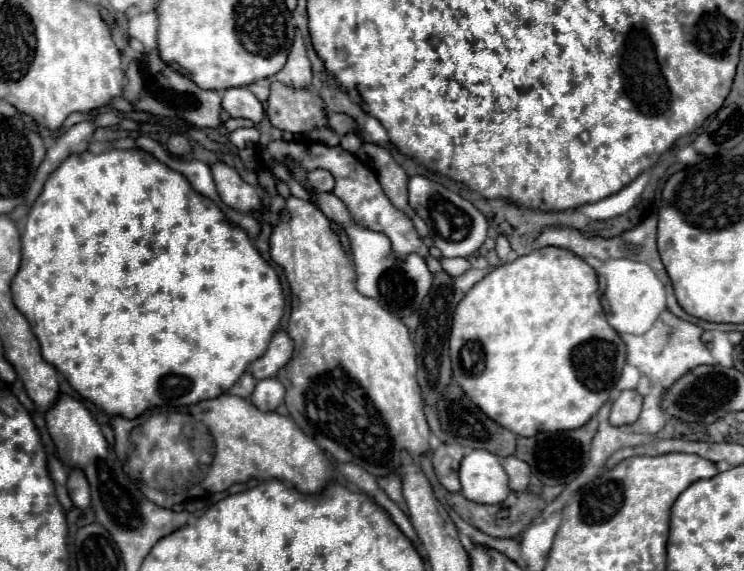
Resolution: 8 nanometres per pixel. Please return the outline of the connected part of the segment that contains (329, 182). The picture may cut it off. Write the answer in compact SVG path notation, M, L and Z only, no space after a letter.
M313 170L307 174L307 180L309 180L309 186L319 192L331 192L335 186L335 178L329 170Z

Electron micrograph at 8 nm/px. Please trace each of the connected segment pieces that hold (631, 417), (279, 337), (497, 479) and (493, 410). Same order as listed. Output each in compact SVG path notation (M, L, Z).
M623 390L617 400L611 406L611 416L609 422L613 426L625 426L625 424L633 424L639 418L641 412L641 404L643 398L635 392L635 390Z
M277 330L267 352L259 356L255 362L251 362L249 370L257 380L263 380L267 376L275 376L291 358L293 354L293 340L285 330Z
M469 452L463 458L463 464L459 468L459 478L461 478L461 494L473 502L479 504L499 504L507 498L509 494L509 486L507 486L507 474L501 466L499 456L491 454L491 452Z
M539 248L533 250L527 256L519 256L513 262L507 262L495 270L491 270L481 282L477 282L459 302L459 308L455 308L455 320L451 328L451 340L449 340L449 354L451 354L451 366L453 366L453 378L455 382L495 420L497 424L503 424L505 428L511 428L517 436L535 436L539 432L559 432L559 430L571 430L581 428L589 422L593 414L609 400L609 394L615 386L615 360L617 352L621 348L623 340L619 334L609 326L607 316L603 312L601 300L599 300L599 284L597 284L597 272L579 256L565 248Z

